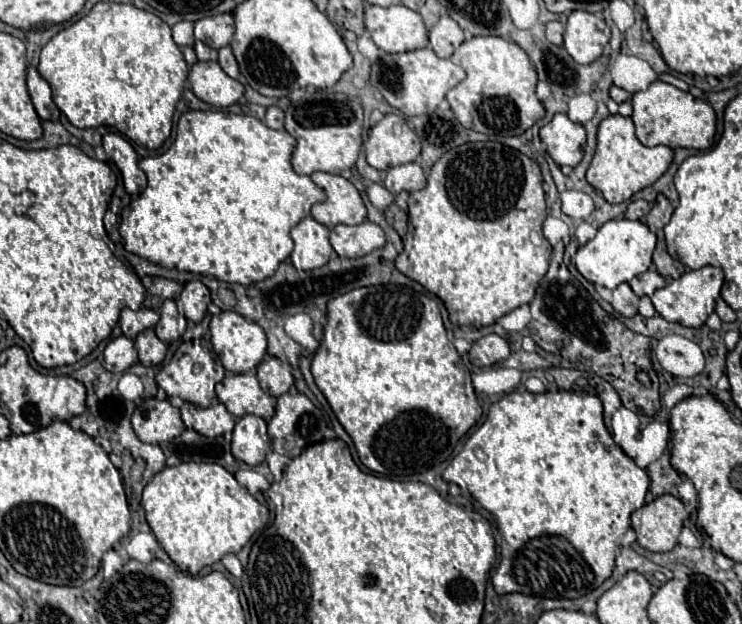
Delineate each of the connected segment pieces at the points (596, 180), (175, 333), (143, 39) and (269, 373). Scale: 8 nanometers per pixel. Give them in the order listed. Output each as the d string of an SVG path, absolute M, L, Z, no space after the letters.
M610 115L598 127L598 147L596 155L586 171L588 183L604 195L608 203L624 203L634 193L656 183L672 163L674 151L670 147L646 147L634 135L634 123L630 117Z
M166 299L162 309L160 309L160 321L156 325L156 335L164 343L172 343L172 341L182 337L184 331L186 331L184 315L178 311L178 307L172 299Z
M96 3L92 11L54 35L40 53L40 75L52 87L52 99L74 127L114 127L136 145L158 149L172 131L172 117L188 75L188 63L172 39L172 29L154 13L130 3Z
M266 357L258 369L258 383L260 387L270 395L270 397L278 397L290 391L290 387L294 385L294 377L290 373L290 365L286 361L280 361L278 357Z

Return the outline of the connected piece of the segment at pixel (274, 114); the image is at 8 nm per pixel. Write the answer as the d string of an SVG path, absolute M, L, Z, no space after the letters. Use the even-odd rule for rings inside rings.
M270 107L266 111L266 125L270 129L284 129L284 111L278 107Z

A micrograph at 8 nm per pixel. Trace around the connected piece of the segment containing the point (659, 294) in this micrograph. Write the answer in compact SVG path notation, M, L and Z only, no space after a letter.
M702 267L696 271L688 271L682 277L670 281L666 287L658 289L652 295L652 303L656 311L674 323L680 323L684 327L702 327L708 319L708 315L716 307L716 299L720 297L720 289L724 285L724 275L720 267Z

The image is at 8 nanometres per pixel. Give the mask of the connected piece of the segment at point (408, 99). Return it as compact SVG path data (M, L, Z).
M430 47L406 51L406 53L382 53L372 65L370 83L392 107L404 115L424 115L434 111L444 95L466 77L466 71L450 59L440 59Z

